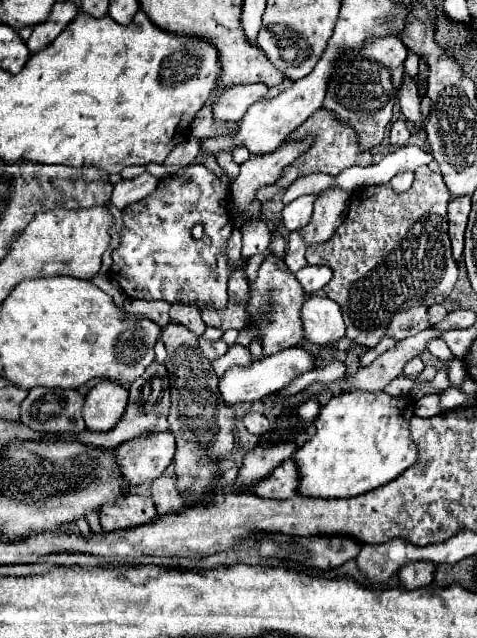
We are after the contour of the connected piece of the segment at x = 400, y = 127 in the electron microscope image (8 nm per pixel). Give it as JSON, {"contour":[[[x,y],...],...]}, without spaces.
{"contour":[[[403,119],[395,121],[395,123],[391,125],[391,131],[389,131],[389,133],[391,133],[391,135],[389,135],[389,141],[391,141],[393,147],[403,147],[403,145],[407,145],[407,141],[409,141],[409,137],[411,137],[409,127],[407,127],[407,123],[405,123]]]}

